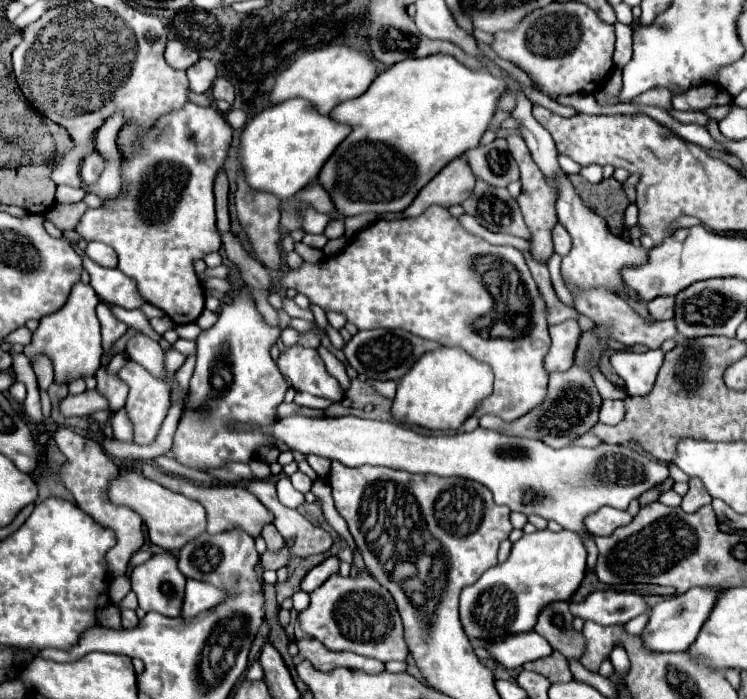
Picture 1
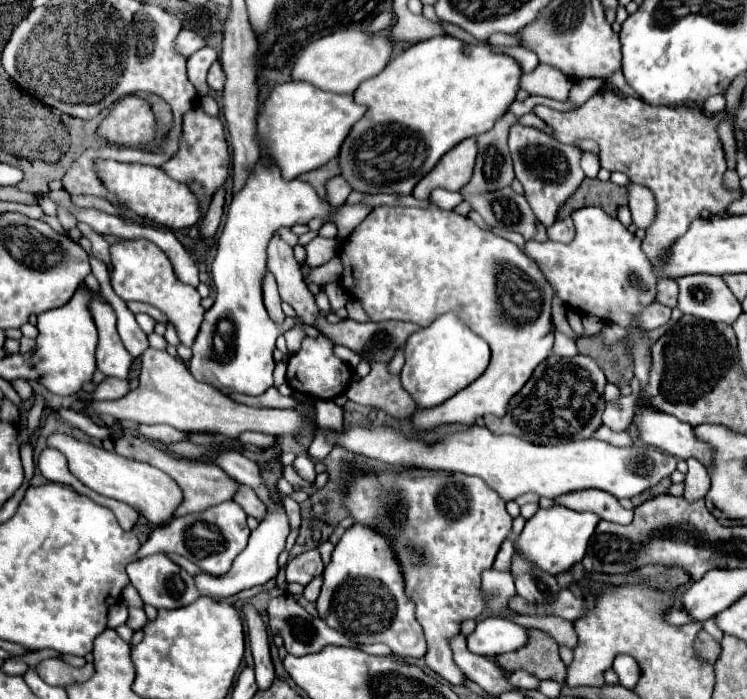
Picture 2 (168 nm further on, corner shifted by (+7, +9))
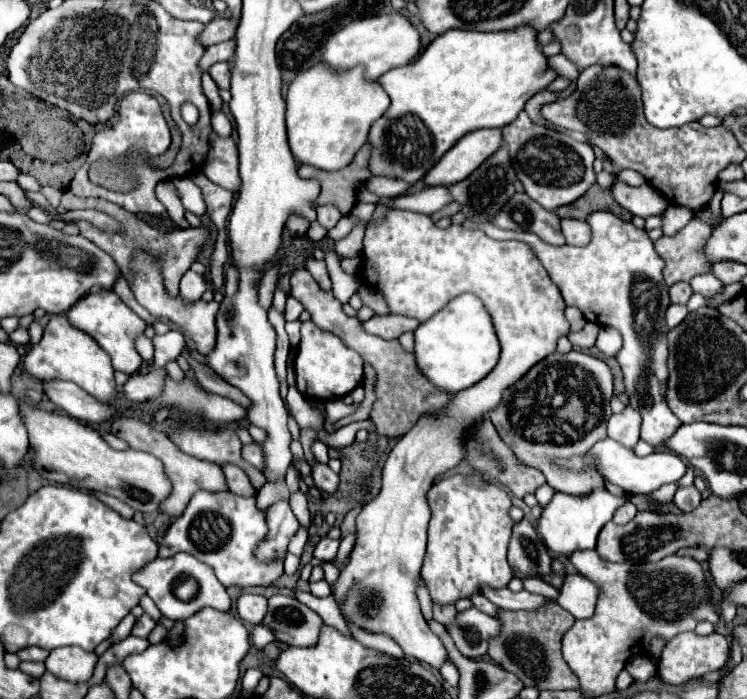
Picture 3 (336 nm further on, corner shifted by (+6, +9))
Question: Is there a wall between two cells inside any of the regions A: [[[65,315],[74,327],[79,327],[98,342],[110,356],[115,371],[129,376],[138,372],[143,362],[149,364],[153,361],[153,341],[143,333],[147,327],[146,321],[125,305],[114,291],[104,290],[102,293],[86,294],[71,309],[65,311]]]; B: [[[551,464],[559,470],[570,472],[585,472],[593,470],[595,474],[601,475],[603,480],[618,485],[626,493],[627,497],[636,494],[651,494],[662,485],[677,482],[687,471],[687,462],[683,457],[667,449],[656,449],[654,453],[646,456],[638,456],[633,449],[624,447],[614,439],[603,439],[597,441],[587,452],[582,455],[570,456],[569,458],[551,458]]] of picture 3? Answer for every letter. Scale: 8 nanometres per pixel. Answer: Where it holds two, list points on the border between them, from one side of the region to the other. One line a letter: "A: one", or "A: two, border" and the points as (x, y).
A: two, border (142, 333), (134, 338), (134, 348), (143, 361)
B: one

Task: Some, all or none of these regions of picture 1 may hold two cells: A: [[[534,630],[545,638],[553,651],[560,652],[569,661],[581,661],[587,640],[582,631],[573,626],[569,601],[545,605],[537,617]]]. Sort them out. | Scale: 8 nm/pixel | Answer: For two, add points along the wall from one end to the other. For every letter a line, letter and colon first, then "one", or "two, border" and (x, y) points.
A: one

